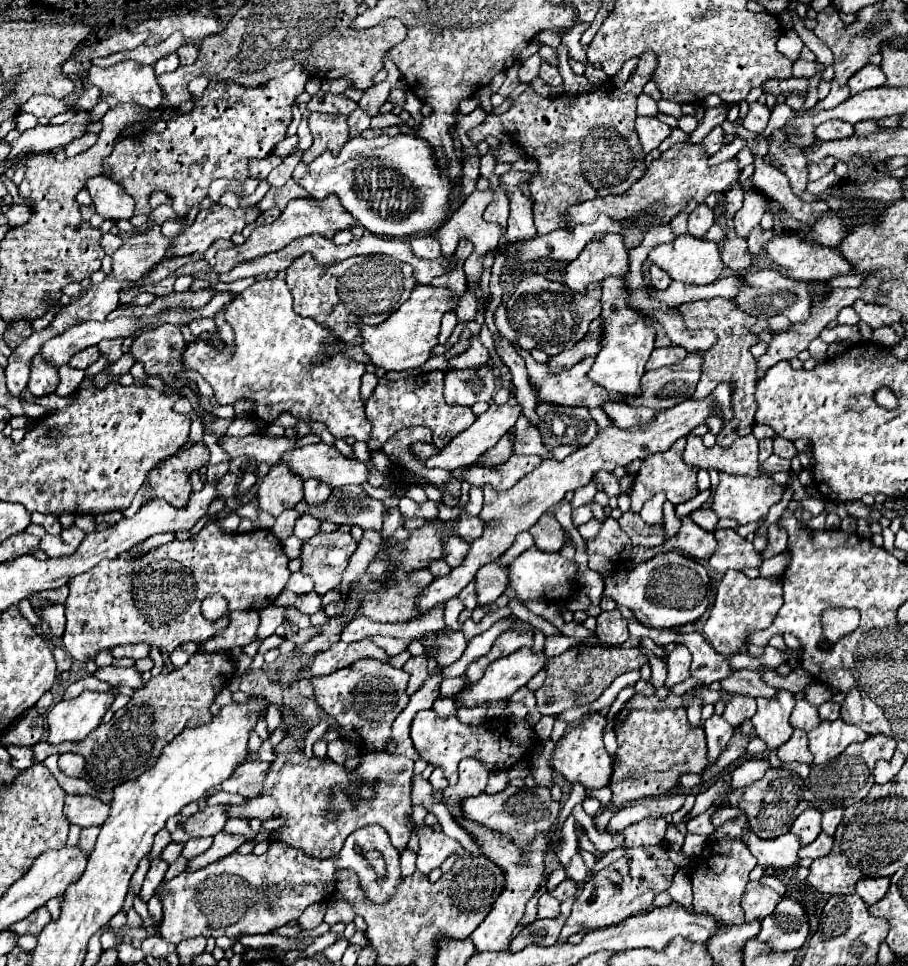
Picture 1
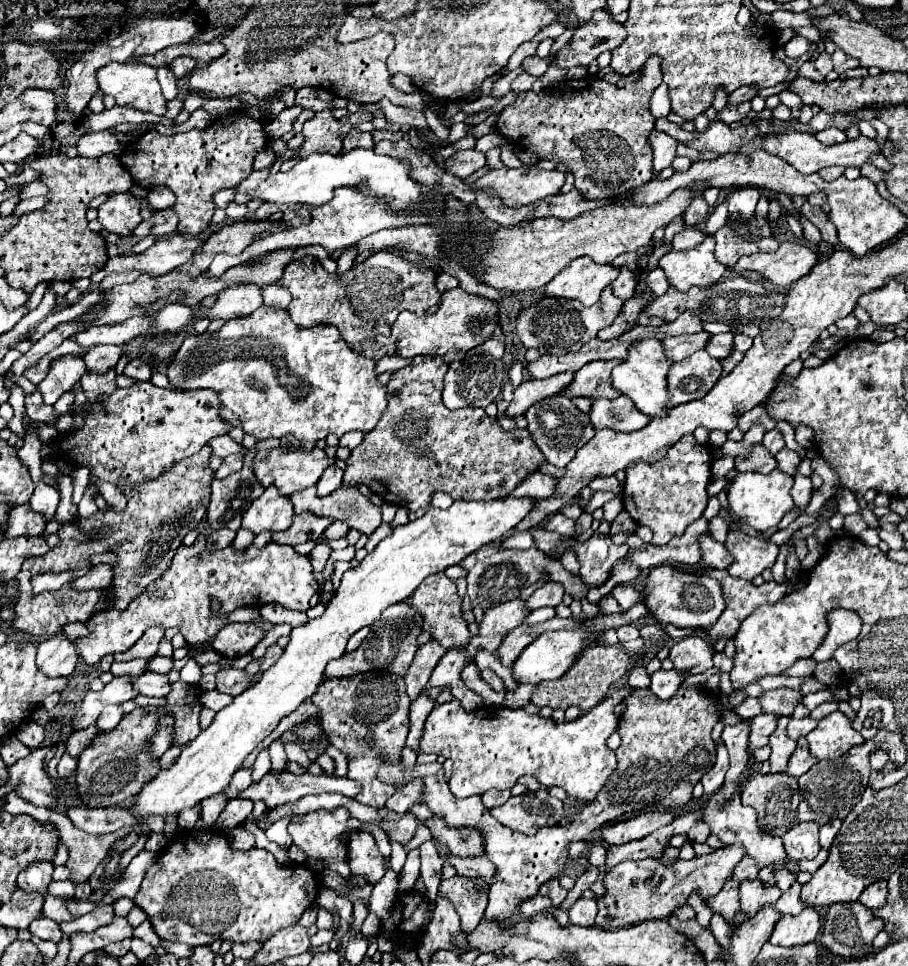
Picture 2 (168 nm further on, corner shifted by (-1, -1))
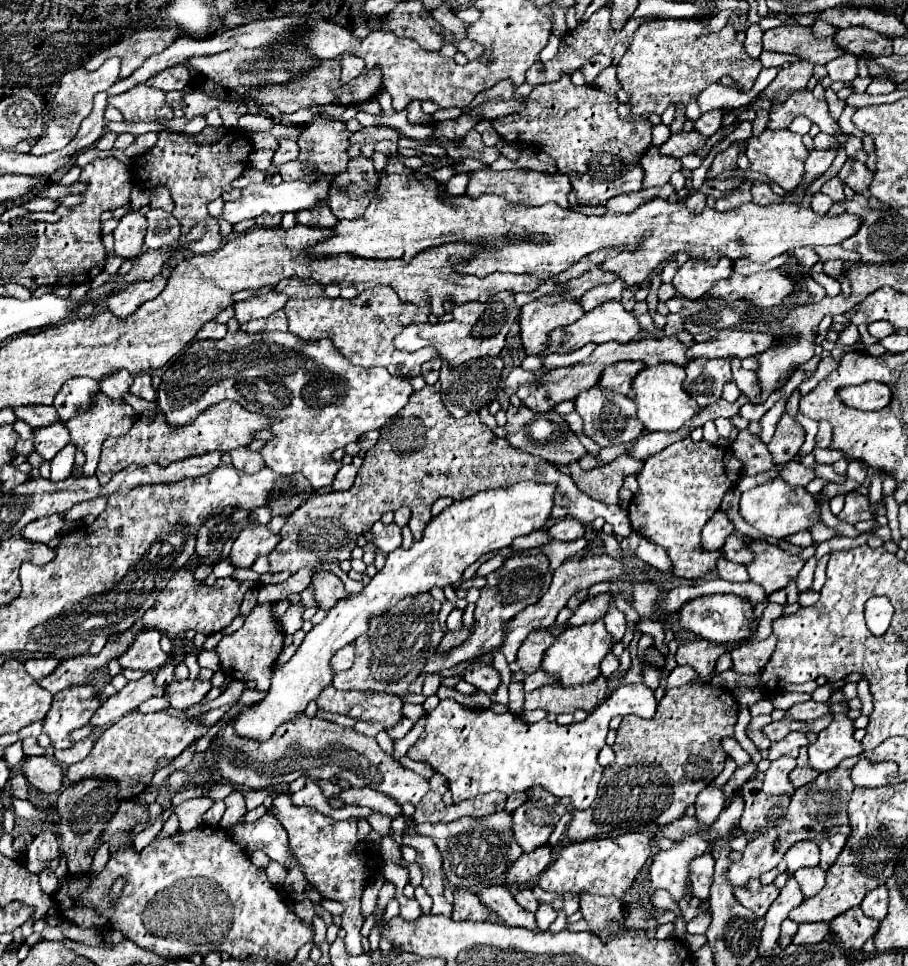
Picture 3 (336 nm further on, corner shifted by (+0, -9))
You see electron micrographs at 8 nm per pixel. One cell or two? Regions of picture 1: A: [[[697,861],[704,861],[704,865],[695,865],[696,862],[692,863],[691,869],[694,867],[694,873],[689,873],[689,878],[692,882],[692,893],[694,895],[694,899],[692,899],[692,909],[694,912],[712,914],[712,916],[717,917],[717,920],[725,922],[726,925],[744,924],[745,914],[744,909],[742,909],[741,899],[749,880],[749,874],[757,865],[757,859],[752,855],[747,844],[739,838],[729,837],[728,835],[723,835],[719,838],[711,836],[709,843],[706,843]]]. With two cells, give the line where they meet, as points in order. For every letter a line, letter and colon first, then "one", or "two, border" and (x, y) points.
A: one

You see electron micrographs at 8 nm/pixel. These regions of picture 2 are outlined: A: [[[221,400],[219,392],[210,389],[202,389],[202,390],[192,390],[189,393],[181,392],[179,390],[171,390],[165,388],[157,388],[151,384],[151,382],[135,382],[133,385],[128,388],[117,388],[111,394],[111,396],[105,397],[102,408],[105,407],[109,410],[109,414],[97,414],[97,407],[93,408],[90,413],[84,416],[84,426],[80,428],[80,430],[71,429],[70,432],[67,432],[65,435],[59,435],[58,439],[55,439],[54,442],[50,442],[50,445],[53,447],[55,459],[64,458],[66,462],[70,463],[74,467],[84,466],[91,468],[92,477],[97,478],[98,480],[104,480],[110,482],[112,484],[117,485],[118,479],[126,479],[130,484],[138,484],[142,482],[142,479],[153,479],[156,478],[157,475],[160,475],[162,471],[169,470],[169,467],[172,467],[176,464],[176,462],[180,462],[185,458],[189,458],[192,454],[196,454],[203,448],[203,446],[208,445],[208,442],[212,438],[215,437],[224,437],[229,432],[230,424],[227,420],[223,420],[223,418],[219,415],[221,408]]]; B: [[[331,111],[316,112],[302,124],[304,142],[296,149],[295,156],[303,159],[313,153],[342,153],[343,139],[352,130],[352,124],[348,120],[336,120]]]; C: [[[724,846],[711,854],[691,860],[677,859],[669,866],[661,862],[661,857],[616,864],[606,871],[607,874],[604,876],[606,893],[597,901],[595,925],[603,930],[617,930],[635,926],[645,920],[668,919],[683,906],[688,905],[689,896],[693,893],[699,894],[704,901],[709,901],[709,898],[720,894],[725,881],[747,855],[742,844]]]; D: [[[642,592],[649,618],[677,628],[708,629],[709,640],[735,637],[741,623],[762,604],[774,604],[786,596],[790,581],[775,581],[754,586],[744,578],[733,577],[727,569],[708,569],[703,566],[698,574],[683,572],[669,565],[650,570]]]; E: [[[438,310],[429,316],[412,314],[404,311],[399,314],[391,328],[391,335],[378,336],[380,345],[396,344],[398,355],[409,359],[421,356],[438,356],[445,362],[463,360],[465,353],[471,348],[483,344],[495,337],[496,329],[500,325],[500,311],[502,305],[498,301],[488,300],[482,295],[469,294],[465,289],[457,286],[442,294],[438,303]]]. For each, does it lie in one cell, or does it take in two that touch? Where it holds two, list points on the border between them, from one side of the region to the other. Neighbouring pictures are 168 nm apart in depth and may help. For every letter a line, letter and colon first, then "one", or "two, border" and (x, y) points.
A: one
B: one
C: one
D: two, border (699, 573), (703, 572), (720, 584), (726, 601), (720, 616), (708, 629)
E: one

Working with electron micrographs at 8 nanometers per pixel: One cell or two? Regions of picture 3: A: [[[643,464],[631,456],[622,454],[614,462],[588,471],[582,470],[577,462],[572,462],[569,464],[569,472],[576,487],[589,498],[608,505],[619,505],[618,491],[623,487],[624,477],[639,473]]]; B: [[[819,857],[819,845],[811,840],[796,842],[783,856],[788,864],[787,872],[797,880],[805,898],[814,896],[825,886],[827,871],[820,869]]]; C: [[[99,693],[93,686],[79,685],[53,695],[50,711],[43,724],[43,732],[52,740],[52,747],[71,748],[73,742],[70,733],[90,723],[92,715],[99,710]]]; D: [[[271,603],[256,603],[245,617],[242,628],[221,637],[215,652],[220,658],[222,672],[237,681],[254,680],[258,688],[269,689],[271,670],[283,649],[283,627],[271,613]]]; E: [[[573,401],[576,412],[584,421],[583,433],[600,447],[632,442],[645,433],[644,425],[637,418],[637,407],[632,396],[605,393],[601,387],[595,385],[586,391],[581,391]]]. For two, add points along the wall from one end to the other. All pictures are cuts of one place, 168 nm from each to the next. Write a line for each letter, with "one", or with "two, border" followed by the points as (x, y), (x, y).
A: one
B: two, border (818, 866), (800, 867), (791, 873)
C: one
D: one
E: one

